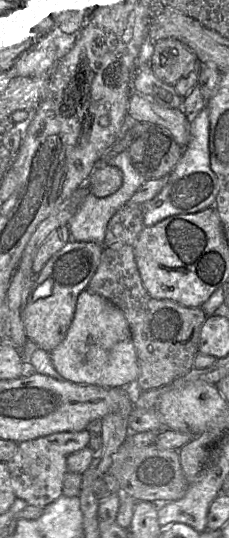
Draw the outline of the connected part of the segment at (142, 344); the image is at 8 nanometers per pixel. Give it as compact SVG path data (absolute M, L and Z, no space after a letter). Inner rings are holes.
M114 245L109 248L104 247L100 263L86 290L111 301L123 312L128 322L139 364L139 376L134 384L136 392L168 385L193 368L193 360L198 353L200 330L208 316L200 307L184 307L171 300L156 299L150 296L142 283L133 246Z

